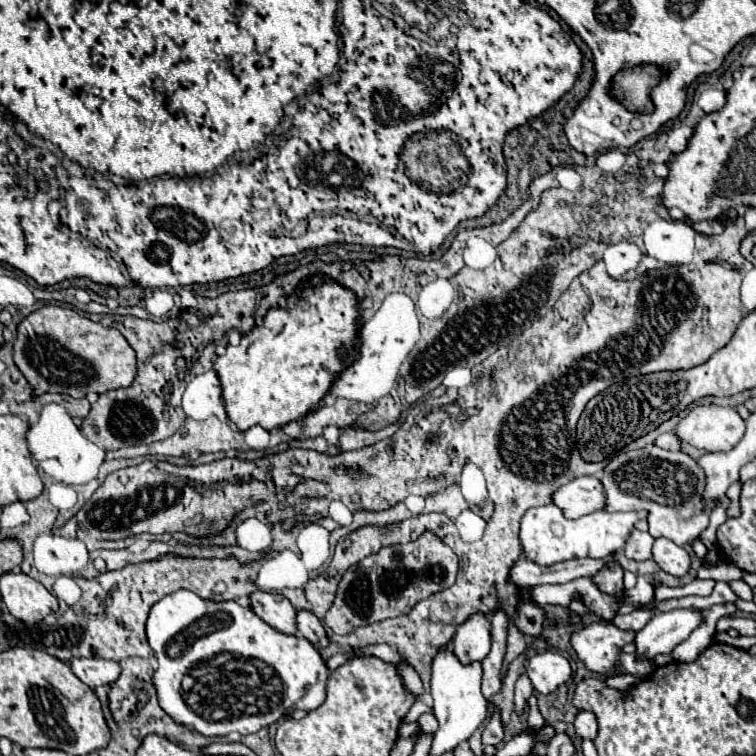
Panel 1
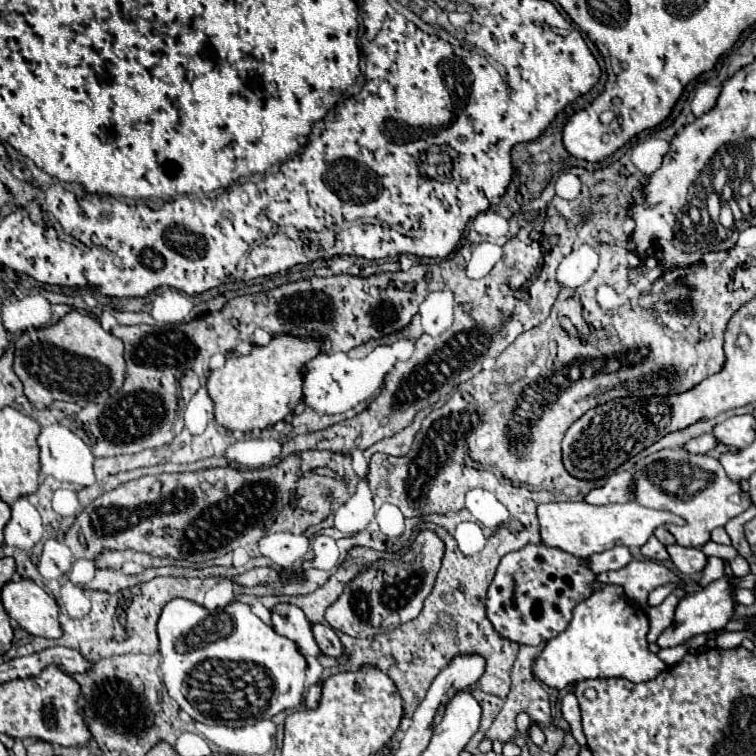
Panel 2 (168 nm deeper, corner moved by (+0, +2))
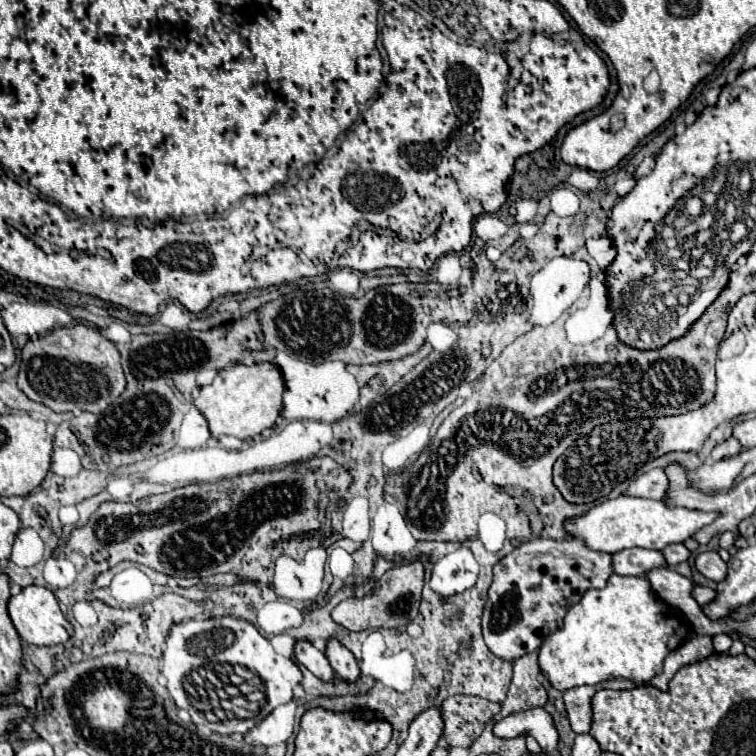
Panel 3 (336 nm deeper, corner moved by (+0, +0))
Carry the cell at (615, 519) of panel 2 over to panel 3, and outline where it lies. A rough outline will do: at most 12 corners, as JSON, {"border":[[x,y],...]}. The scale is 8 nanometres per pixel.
{"border":[[618,496],[566,518],[586,548],[662,550],[716,512]]}

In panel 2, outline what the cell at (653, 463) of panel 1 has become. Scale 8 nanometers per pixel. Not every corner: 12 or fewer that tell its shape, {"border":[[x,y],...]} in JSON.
{"border":[[660,450],[636,470],[636,500],[668,510],[680,546],[752,506],[720,462]]}

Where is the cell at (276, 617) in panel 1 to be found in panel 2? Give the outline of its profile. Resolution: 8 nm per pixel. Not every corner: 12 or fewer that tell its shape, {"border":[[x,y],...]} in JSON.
{"border":[[292,604],[272,610],[274,630],[306,658],[320,654],[310,622]]}

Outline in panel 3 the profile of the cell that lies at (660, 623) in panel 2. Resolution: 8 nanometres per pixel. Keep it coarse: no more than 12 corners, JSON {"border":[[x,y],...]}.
{"border":[[708,586],[692,590],[698,604],[708,604],[714,600],[714,590]]}

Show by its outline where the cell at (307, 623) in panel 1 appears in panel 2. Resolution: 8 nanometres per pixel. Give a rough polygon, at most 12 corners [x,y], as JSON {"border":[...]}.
{"border":[[314,624],[322,654],[340,658],[344,646],[334,628]]}

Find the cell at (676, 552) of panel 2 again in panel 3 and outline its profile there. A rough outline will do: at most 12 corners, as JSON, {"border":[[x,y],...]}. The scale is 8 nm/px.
{"border":[[702,552],[694,568],[714,580],[726,578],[726,562],[718,552]]}

